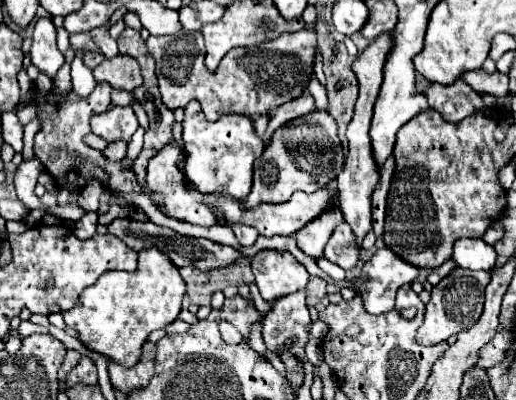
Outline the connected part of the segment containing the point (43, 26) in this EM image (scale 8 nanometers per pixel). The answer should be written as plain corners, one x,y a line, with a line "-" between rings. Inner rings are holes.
39,17
33,31
33,45
31,45
31,61
39,67
39,71
47,73
51,79
65,63
63,53
57,49
57,33
51,17

